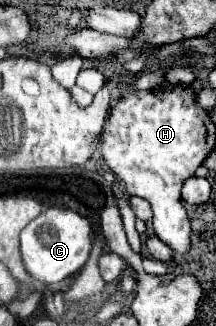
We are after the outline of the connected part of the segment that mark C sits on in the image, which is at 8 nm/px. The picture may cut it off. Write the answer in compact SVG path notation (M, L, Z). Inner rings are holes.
M48 208L20 232L20 252L28 276L42 284L58 284L80 272L92 248L92 228L86 218L74 210Z

